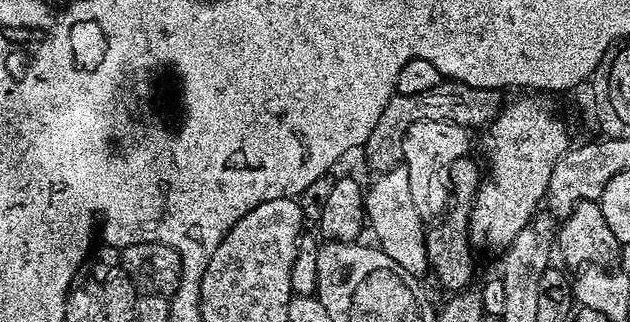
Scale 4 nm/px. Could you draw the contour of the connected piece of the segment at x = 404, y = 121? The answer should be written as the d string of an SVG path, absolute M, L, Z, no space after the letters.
M442 81L426 93L395 94L386 105L386 109L382 109L382 117L378 117L378 125L374 125L374 133L370 133L367 143L362 148L362 154L368 158L369 165L374 169L373 172L389 171L401 162L400 146L406 137L406 129L410 129L410 125L429 119L430 121L446 121L469 129L475 129L475 127L484 129L505 106L506 100L502 96L500 91L471 87L465 83L451 81Z

